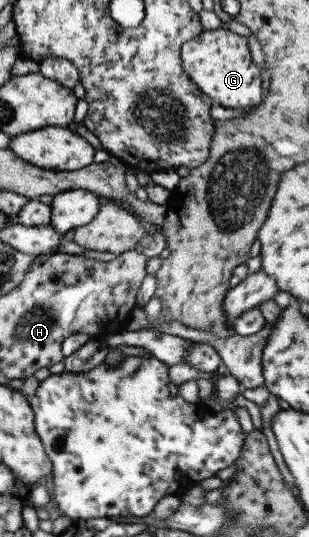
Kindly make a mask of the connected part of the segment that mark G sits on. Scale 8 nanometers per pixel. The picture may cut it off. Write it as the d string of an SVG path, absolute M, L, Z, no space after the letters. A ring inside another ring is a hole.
M224 26L202 31L180 47L182 69L214 104L234 108L240 112L259 105L262 101L261 70L252 63L246 38Z

